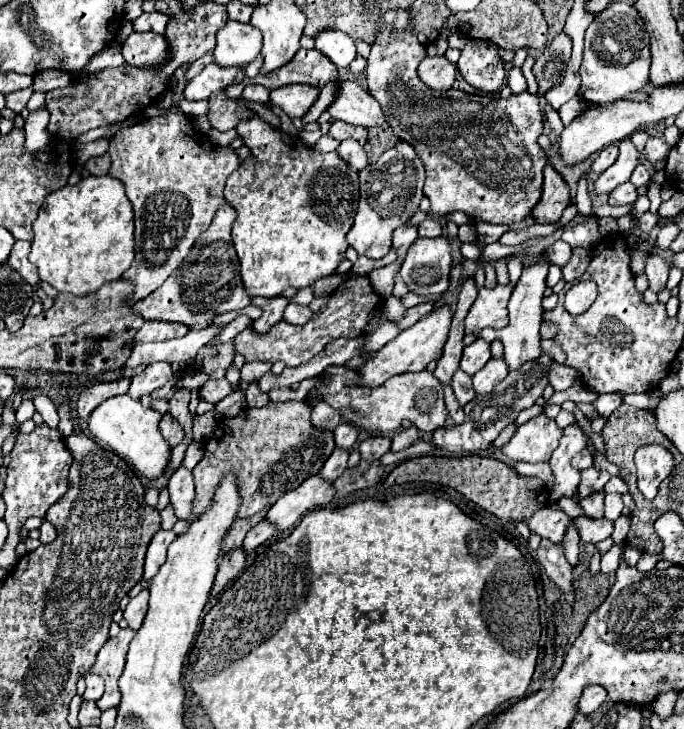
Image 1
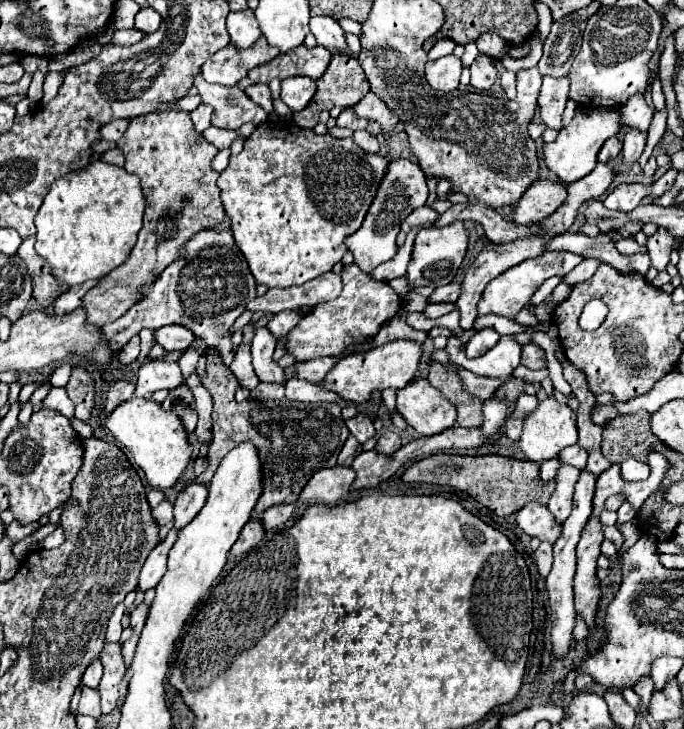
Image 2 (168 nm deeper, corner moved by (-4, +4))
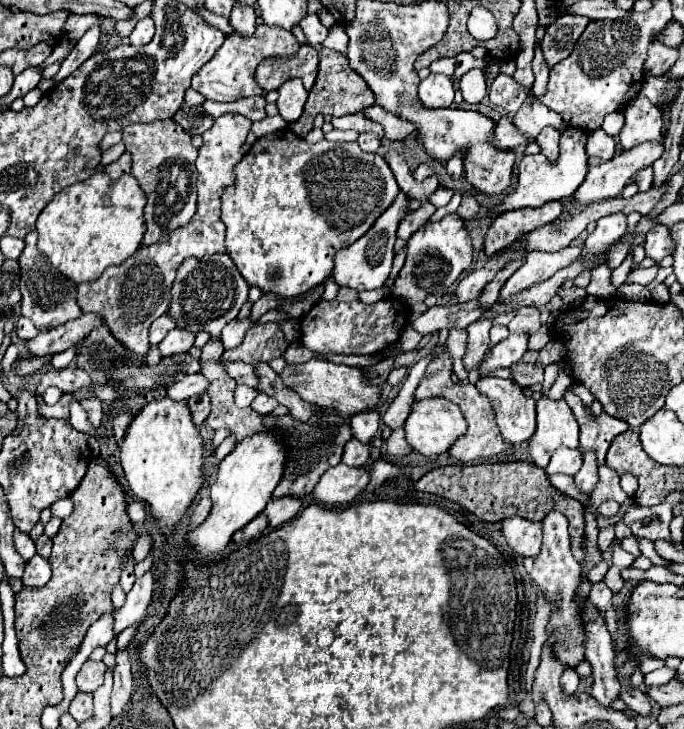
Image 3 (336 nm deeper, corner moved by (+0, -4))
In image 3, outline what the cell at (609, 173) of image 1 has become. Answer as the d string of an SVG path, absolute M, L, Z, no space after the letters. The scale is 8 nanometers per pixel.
M638 93L630 105L624 107L624 127L620 131L620 145L632 149L644 141L662 141L662 113L648 101L646 95Z

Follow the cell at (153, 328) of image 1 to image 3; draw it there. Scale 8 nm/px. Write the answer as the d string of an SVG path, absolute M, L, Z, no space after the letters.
M172 329L160 343L160 351L164 357L172 353L184 353L194 345L194 333L186 333L186 329Z

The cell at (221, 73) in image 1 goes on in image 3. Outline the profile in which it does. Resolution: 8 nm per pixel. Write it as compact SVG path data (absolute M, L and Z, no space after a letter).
M258 25L254 35L238 37L232 33L226 37L224 45L216 51L212 61L208 61L198 75L192 77L192 87L212 101L238 101L242 97L262 95L260 85L254 79L256 67L268 57L290 57L298 51L296 37L286 29L270 29L270 25Z

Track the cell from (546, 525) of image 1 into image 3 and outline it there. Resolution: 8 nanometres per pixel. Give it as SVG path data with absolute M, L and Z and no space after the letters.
M508 517L502 521L502 535L510 549L514 549L522 557L536 557L542 545L542 527L540 523Z

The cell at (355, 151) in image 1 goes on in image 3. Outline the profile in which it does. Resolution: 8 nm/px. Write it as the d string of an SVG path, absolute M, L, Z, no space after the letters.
M362 133L360 139L358 139L358 145L360 145L364 151L376 153L378 147L380 147L380 137L374 135L374 133Z

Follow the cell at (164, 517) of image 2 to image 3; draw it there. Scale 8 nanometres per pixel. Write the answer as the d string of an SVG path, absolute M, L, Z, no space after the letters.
M142 533L132 549L132 555L134 555L134 563L140 563L146 559L146 555L150 553L150 535L148 533Z

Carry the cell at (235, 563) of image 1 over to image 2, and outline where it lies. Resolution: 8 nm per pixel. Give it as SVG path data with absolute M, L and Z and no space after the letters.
M250 519L244 525L238 541L234 543L234 549L230 549L230 557L236 557L236 559L246 557L246 553L250 553L262 539L264 539L264 529L260 519Z

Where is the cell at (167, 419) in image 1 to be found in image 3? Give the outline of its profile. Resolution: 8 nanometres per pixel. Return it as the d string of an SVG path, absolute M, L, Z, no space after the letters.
M198 395L198 397L190 397L188 399L190 411L192 411L192 421L194 425L202 425L204 419L210 413L210 397L208 395Z

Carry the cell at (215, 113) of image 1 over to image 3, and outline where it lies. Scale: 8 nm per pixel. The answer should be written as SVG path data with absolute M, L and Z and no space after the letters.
M226 113L214 121L214 127L202 135L202 147L198 149L196 169L196 191L198 191L198 207L194 217L166 237L166 241L158 241L158 245L148 245L138 249L128 257L126 263L118 267L106 269L98 281L80 283L78 285L78 305L84 313L98 313L108 325L110 333L136 355L146 355L150 341L148 331L150 325L168 311L170 307L170 285L174 283L178 265L182 265L188 257L204 257L224 253L224 233L226 227L220 219L220 197L222 189L234 185L234 165L244 157L242 145L252 127L252 121L238 115Z

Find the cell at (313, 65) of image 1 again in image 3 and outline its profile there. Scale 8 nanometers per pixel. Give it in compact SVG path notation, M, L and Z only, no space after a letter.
M300 45L292 57L270 57L258 65L256 81L264 91L276 91L284 81L298 77L306 89L312 89L318 73L318 51L312 45Z

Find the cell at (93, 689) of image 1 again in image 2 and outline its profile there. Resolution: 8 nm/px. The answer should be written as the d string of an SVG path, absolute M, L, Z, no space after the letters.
M94 661L90 663L90 667L86 669L86 673L82 675L82 685L90 687L90 689L98 689L98 683L102 679L102 663Z

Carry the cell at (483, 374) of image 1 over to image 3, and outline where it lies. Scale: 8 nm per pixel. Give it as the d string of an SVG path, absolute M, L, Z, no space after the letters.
M510 333L504 341L494 345L492 355L482 363L480 373L488 373L496 367L510 367L512 363L520 361L528 349L528 337L528 333Z

